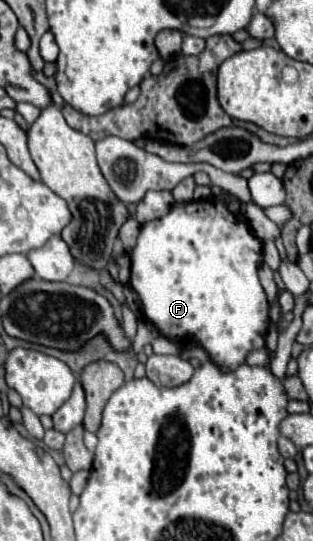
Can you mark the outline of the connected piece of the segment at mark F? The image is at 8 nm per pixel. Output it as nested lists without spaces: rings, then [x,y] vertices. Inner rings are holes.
[[[215,198],[213,200],[199,200],[199,202],[185,202],[185,204],[175,204],[165,216],[157,218],[157,220],[151,220],[147,224],[141,226],[141,232],[139,232],[139,238],[137,238],[137,244],[131,252],[131,288],[139,294],[141,298],[141,304],[143,304],[143,318],[147,322],[151,322],[153,326],[157,326],[157,330],[169,338],[171,342],[195,342],[199,344],[201,348],[205,348],[211,356],[211,360],[221,366],[221,368],[227,368],[227,370],[235,370],[239,364],[245,362],[245,356],[251,352],[251,350],[257,350],[257,348],[263,348],[265,346],[265,334],[267,334],[267,328],[269,328],[269,304],[267,304],[267,298],[265,298],[265,292],[259,284],[259,278],[257,278],[257,268],[259,264],[263,262],[263,252],[261,252],[261,242],[251,234],[247,222],[237,216],[237,214],[231,214],[225,206],[225,202],[221,198]]]

